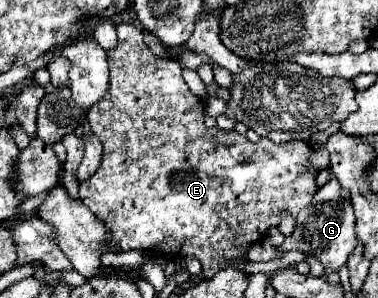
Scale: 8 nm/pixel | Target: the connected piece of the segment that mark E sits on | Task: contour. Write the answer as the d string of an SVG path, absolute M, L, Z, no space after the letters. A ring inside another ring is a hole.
M117 25L117 47L107 51L107 61L111 91L105 101L87 111L91 131L103 146L101 167L79 187L80 200L109 231L103 251L143 249L169 257L193 255L201 261L205 279L209 279L219 269L229 267L233 259L245 259L249 245L263 239L269 227L279 225L281 211L287 209L297 217L309 205L317 187L315 175L305 167L311 151L305 141L277 145L269 137L261 137L253 143L237 131L207 129L203 123L205 107L185 85L181 65L175 59L153 55L143 39L143 31L135 25ZM187 143L191 143L191 161L187 157Z

